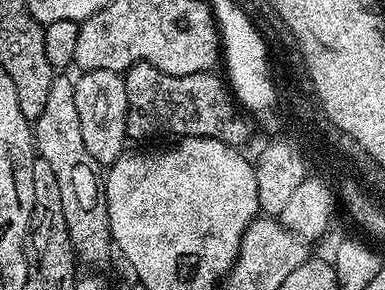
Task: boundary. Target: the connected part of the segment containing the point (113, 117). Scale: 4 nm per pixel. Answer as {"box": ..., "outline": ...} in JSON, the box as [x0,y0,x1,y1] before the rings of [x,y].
{"box":[73,70,129,166],"outline":[[[113,70],[80,71],[78,75],[74,77],[73,102],[77,102],[77,115],[81,122],[85,150],[89,150],[89,154],[93,154],[93,158],[97,158],[101,166],[109,166],[117,157],[123,155],[129,144],[123,76]]]}

